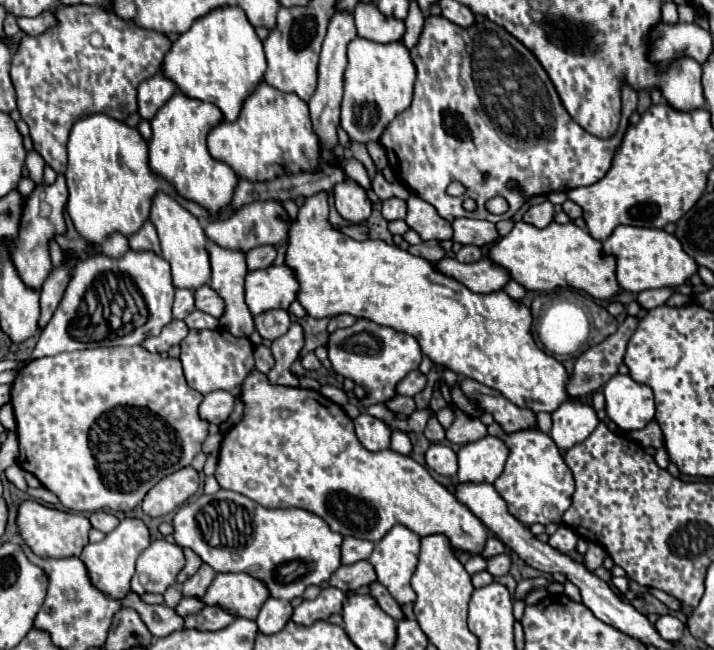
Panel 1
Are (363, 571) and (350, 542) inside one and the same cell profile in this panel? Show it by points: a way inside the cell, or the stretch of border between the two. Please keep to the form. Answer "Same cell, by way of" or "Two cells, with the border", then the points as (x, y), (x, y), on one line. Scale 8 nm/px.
Two cells, with the border (342, 564), (353, 565), (353, 563), (358, 563), (359, 561), (369, 560)

